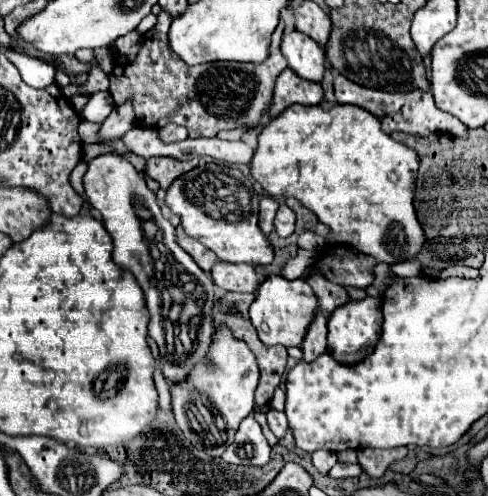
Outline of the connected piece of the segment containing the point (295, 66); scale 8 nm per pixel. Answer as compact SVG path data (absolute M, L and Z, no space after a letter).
M293 30L291 34L283 36L281 52L289 62L289 68L309 80L309 82L321 82L325 74L325 50L307 34L301 34Z

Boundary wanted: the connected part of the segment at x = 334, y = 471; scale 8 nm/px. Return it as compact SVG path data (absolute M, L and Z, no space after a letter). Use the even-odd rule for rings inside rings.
M337 462L331 470L329 470L329 476L331 478L353 478L353 476L359 476L363 470L359 464L343 464L343 462Z

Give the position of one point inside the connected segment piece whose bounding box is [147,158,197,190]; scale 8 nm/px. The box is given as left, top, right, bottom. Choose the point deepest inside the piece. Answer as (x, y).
(164, 170)

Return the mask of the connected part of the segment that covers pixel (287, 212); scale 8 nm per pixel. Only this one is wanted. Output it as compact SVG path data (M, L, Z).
M279 206L275 216L275 230L281 238L287 238L295 232L295 212L289 206Z

